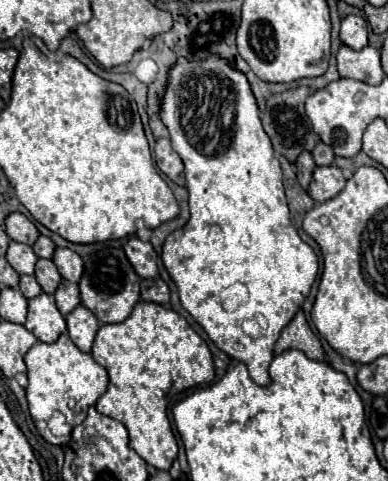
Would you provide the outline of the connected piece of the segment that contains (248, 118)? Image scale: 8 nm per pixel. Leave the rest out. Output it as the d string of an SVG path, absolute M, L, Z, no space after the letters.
M209 54L205 60L177 58L169 70L167 88L159 106L173 150L185 164L191 210L189 222L165 238L161 252L163 264L177 284L183 308L201 324L215 346L231 358L245 362L255 384L269 384L267 368L273 360L273 344L281 328L289 324L307 298L319 262L291 224L281 166L261 126L257 100L243 72L233 68L227 58Z

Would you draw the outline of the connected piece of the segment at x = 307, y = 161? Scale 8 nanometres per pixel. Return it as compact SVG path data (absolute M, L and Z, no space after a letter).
M301 152L301 156L297 158L295 162L297 166L297 178L299 178L299 184L303 190L309 188L309 182L311 182L311 176L313 176L313 170L315 170L315 162L311 158L309 152Z

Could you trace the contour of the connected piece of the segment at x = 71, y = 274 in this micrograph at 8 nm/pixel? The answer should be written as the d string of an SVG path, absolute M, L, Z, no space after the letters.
M57 248L53 258L51 258L59 270L59 274L69 280L69 282L79 282L81 272L83 272L83 260L79 258L79 254L75 254L69 248Z

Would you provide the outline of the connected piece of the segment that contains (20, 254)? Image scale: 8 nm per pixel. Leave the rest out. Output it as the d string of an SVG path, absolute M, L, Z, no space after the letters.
M9 240L9 248L7 248L5 258L13 266L13 270L19 274L33 274L35 272L37 256L29 244Z

